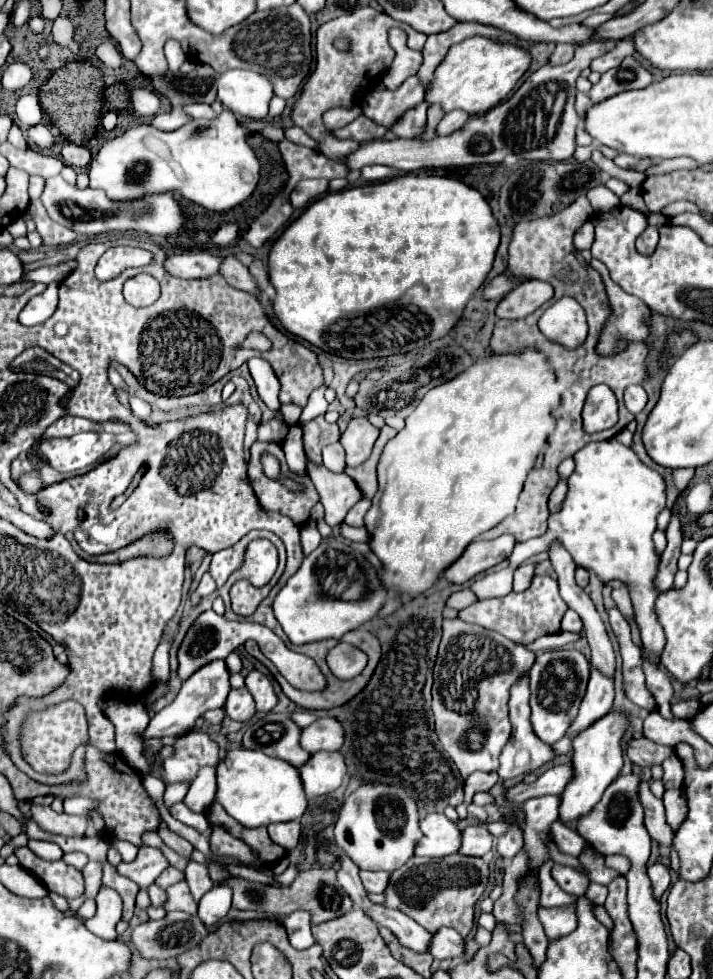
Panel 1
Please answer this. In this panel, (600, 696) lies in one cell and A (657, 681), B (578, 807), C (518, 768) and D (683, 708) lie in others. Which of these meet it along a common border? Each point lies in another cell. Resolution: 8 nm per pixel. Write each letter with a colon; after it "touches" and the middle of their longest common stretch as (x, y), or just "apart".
A: apart
B: touches (585, 729)
C: touches (554, 751)
D: apart

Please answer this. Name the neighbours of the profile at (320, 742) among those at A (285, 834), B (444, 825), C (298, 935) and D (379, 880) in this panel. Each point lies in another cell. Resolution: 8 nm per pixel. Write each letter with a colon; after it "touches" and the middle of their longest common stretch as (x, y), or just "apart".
A: apart
B: apart
C: apart
D: apart

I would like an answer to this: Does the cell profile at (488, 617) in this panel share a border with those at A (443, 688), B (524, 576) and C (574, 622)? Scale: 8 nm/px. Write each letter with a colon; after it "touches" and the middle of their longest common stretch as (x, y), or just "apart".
A: touches (491, 630)
B: touches (527, 586)
C: touches (562, 619)

